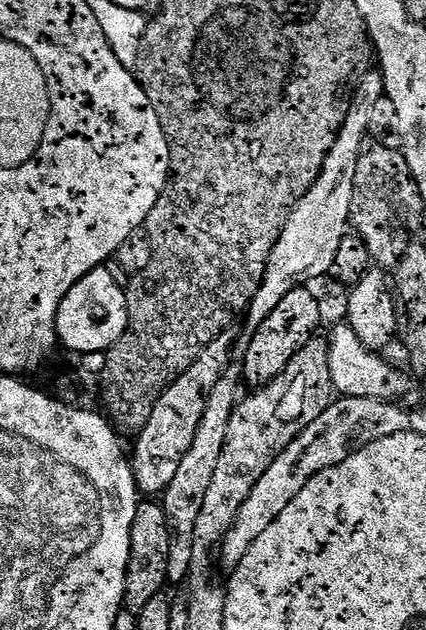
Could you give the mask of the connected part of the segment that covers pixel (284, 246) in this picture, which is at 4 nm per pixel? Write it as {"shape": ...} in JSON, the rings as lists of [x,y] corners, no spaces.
{"shape":[[[381,73],[365,74],[358,82],[354,89],[354,99],[348,108],[348,116],[340,128],[340,136],[336,136],[336,144],[332,144],[332,152],[328,152],[324,168],[320,176],[316,176],[316,184],[312,184],[312,188],[308,188],[305,196],[294,205],[294,211],[284,224],[284,232],[280,232],[280,240],[276,240],[276,248],[272,248],[264,280],[259,284],[256,296],[251,300],[245,315],[247,331],[253,332],[260,324],[264,324],[264,320],[272,316],[276,304],[280,304],[280,300],[288,296],[288,292],[309,283],[306,282],[309,278],[322,278],[333,271],[336,252],[340,249],[340,244],[344,244],[351,229],[350,213],[352,192],[356,188],[356,163],[368,141],[375,105],[385,97],[386,84]]]}

